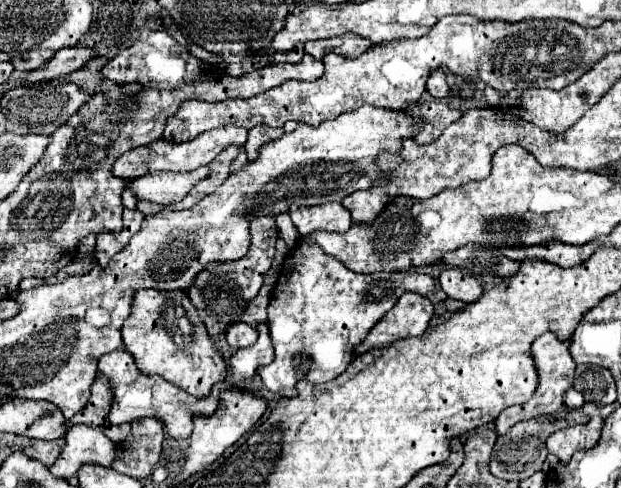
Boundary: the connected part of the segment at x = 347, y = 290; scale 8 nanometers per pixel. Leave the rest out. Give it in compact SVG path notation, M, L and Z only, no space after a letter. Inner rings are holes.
M306 239L294 249L290 249L290 253L284 259L278 283L274 287L274 295L268 305L268 325L276 349L276 359L270 365L260 367L258 375L262 377L268 391L278 393L282 397L294 397L296 383L302 379L310 383L328 383L346 371L346 367L354 359L354 347L362 343L366 333L394 307L394 303L404 293L412 291L418 295L428 295L432 289L434 281L430 275L424 273L352 273L342 261L338 261L332 255L326 255L314 241Z

